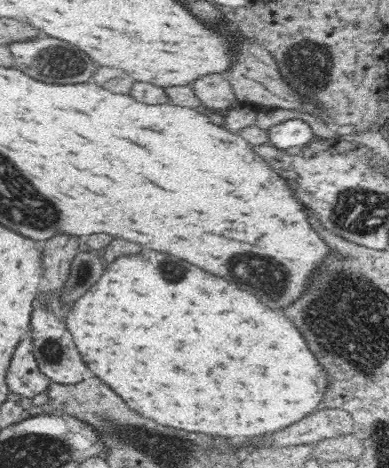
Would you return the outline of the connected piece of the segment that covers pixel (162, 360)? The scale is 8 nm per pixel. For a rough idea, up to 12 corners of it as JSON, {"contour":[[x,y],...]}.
{"contour":[[119,256],[75,301],[133,411],[219,437],[323,401],[293,323],[223,277]]}

